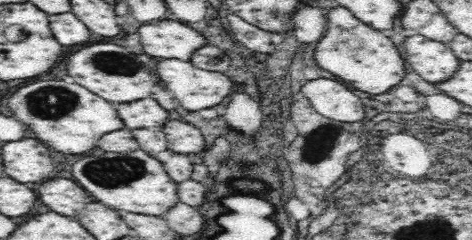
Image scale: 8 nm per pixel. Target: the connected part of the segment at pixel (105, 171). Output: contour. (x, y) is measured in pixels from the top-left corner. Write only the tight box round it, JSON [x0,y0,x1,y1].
[71,148,179,216]

